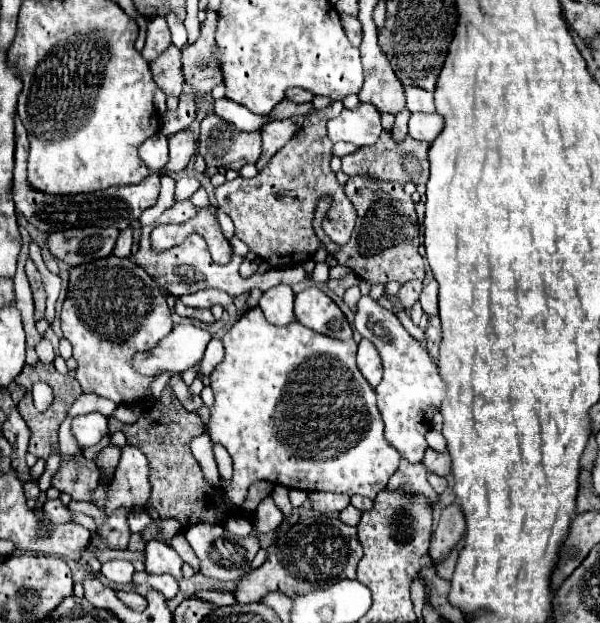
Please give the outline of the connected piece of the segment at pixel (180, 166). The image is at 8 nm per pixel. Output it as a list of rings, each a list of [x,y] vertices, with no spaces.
[[[186,129],[182,133],[176,133],[168,141],[170,141],[170,161],[168,161],[168,167],[166,167],[164,173],[184,171],[186,165],[188,165],[188,161],[192,159],[192,155],[198,149],[194,133],[190,129]]]

